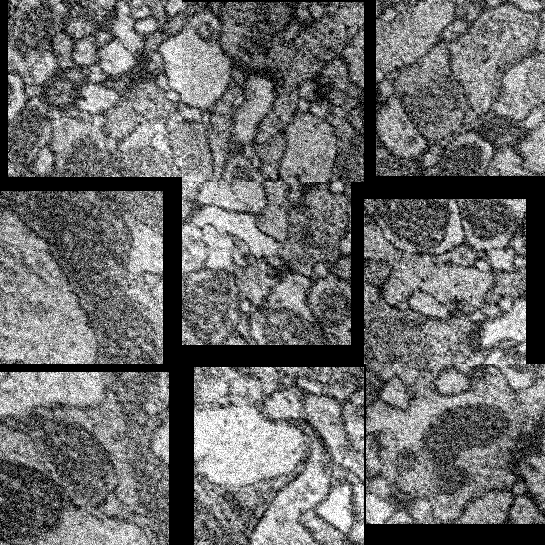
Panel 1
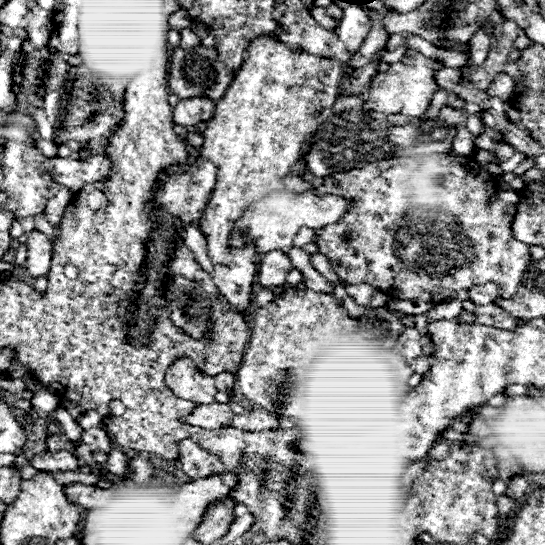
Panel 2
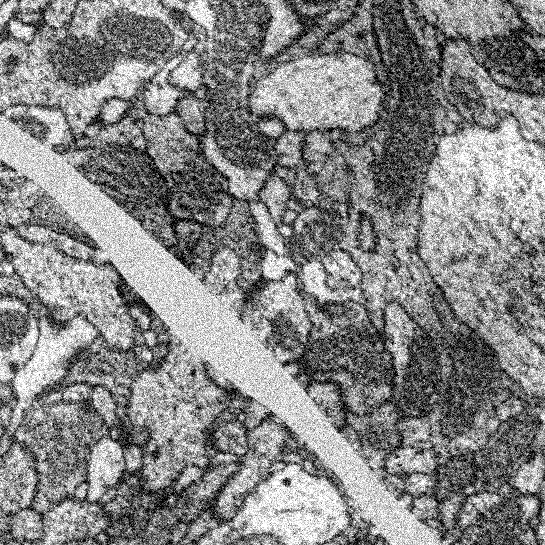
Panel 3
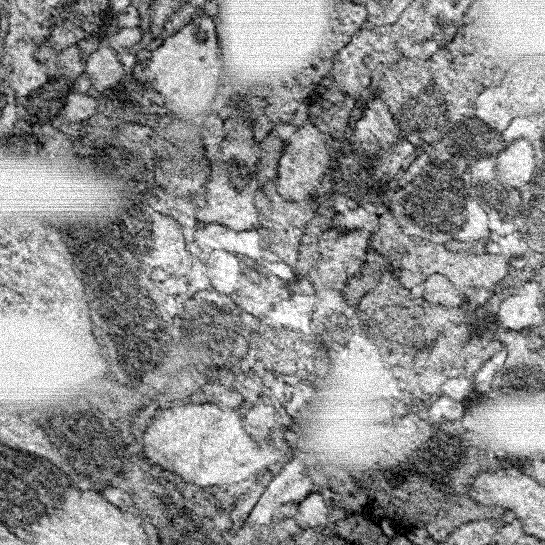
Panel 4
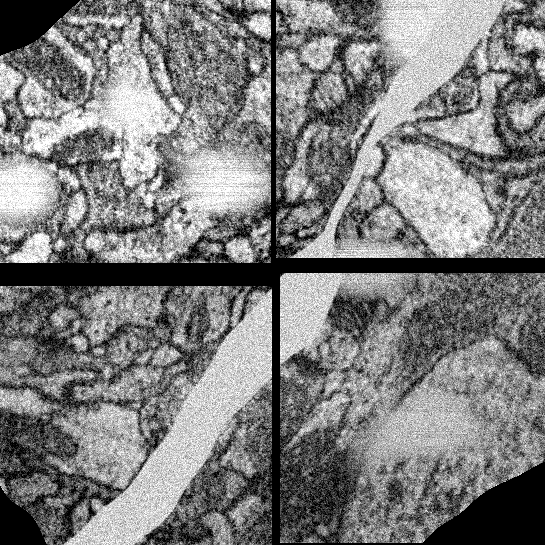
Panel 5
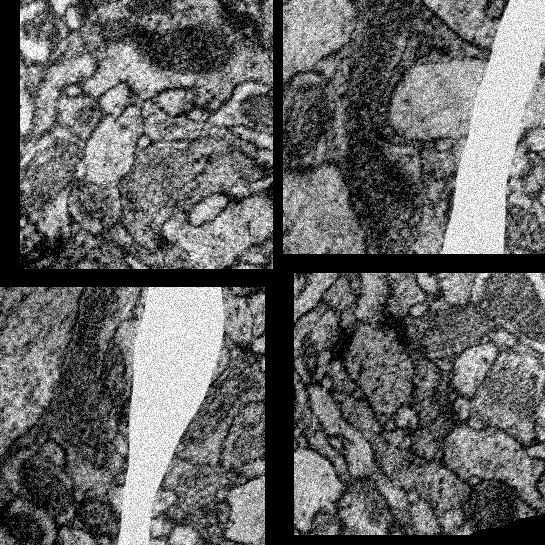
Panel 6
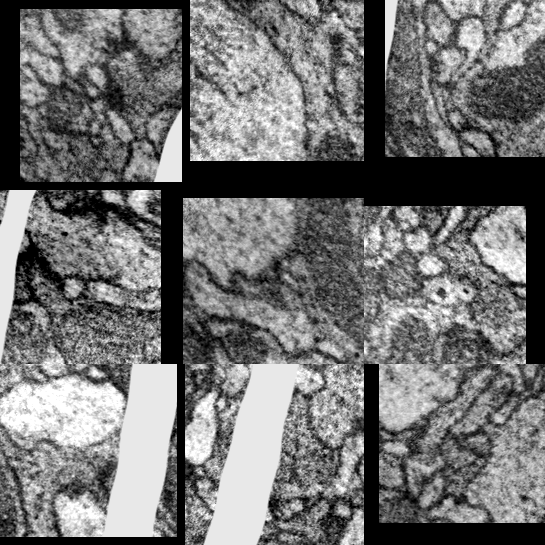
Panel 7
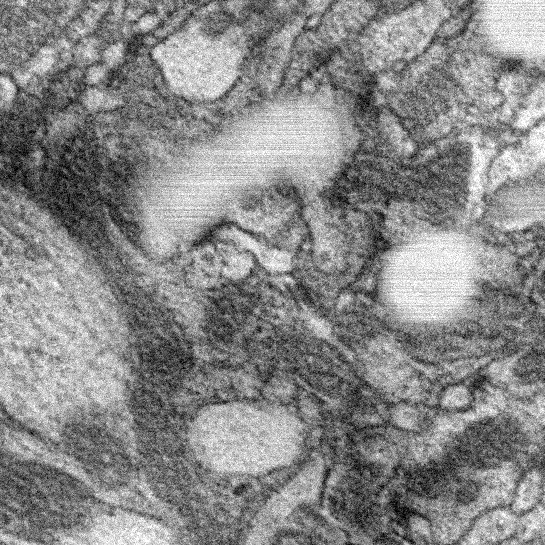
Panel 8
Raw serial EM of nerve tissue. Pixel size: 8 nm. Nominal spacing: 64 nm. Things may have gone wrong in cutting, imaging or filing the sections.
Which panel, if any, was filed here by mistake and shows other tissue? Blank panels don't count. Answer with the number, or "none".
2

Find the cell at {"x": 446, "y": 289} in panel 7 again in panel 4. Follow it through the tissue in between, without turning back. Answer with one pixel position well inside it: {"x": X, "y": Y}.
{"x": 77, "y": 108}

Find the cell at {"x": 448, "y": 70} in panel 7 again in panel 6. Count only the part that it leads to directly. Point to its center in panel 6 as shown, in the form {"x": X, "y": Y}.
{"x": 78, "y": 63}

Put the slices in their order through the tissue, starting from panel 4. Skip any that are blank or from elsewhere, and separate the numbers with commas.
4, 1, 6, 8, 5, 3, 7

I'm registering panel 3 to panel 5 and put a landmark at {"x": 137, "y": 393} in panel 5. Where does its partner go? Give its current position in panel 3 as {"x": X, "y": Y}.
{"x": 278, "y": 452}

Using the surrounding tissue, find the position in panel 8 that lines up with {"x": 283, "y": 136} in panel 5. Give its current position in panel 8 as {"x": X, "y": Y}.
{"x": 364, "y": 344}

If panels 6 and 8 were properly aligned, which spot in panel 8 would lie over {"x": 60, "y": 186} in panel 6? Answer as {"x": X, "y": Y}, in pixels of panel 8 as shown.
{"x": 324, "y": 346}

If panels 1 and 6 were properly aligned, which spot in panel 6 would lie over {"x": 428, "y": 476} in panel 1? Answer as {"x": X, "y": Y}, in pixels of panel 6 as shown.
{"x": 120, "y": 14}

